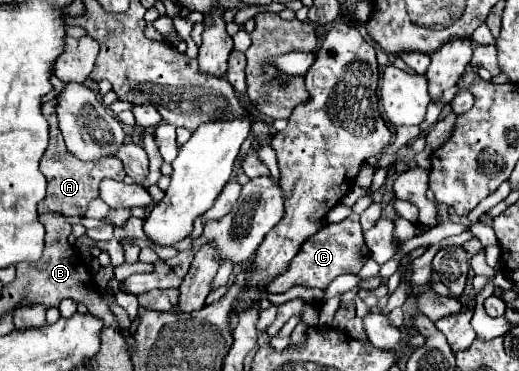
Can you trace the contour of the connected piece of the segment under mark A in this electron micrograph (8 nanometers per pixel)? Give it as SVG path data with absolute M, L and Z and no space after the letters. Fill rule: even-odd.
M48 97L48 101L44 103L44 115L50 123L50 145L46 149L46 155L42 157L40 163L40 171L44 173L46 181L48 181L48 195L44 197L40 211L54 211L54 213L62 213L62 215L70 215L70 217L84 217L86 207L92 199L96 199L100 195L98 185L104 177L112 177L116 181L122 181L126 177L126 173L122 171L122 163L118 163L118 159L114 157L102 157L98 161L80 161L76 159L64 145L62 133L58 129L58 117L56 117L56 97Z

